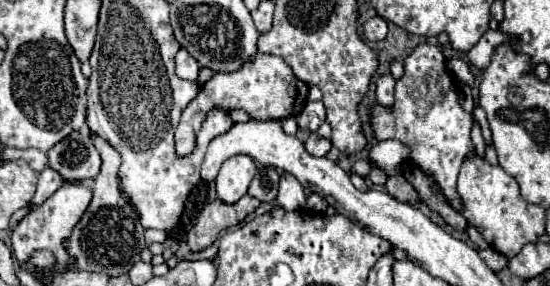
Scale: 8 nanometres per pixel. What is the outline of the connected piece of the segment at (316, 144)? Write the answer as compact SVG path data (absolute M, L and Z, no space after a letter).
M312 132L304 146L306 146L306 150L308 150L310 154L314 154L314 156L326 156L326 154L330 152L330 148L332 148L332 142L326 140L326 138L322 138L322 136L318 136L316 132Z

